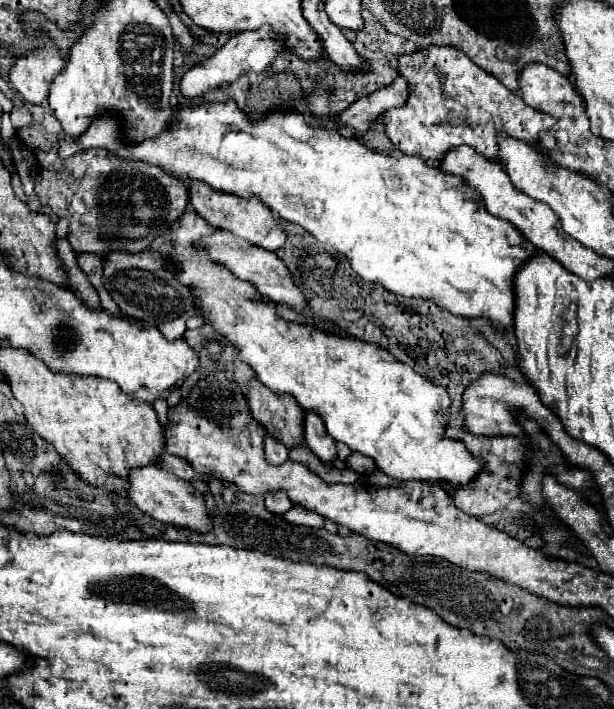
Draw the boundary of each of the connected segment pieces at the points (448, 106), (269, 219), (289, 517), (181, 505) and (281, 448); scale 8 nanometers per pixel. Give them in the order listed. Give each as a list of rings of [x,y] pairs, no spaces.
[[[431,46],[411,56],[403,54],[399,58],[399,74],[407,78],[411,96],[405,106],[389,110],[383,124],[391,142],[407,156],[441,162],[449,150],[465,144],[487,160],[497,162],[499,134],[537,146],[539,132],[553,128],[557,122],[553,116],[527,106],[523,98],[451,46]]]
[[[189,180],[189,192],[191,192],[191,204],[201,214],[201,218],[207,220],[211,226],[227,230],[269,252],[275,252],[285,244],[287,234],[279,228],[279,222],[273,218],[271,210],[263,202],[259,202],[259,198],[241,198],[235,194],[227,194],[197,180]]]
[[[295,504],[291,510],[287,510],[287,512],[283,514],[283,518],[285,518],[287,522],[311,526],[311,528],[321,528],[323,522],[325,522],[317,512],[311,512],[311,510],[307,510],[305,506],[297,506],[297,504]]]
[[[155,464],[143,466],[143,468],[131,468],[127,474],[127,496],[135,502],[135,506],[149,514],[155,520],[167,522],[167,524],[177,524],[177,526],[189,526],[199,532],[211,530],[211,520],[207,516],[207,508],[203,502],[201,492],[197,492],[191,482],[177,478],[171,472],[161,470]]]
[[[265,436],[265,458],[269,464],[283,464],[287,460],[287,446],[271,436]]]

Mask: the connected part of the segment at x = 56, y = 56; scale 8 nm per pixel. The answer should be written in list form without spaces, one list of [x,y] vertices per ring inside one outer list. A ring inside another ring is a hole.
[[[53,42],[45,44],[41,52],[33,52],[15,60],[9,72],[13,88],[31,104],[41,104],[49,96],[49,86],[57,74],[65,70],[65,62]]]

